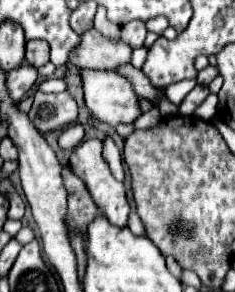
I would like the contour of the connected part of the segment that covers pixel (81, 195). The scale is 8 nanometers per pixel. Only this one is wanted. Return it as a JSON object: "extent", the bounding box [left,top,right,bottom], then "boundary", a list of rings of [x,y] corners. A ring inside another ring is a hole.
{"extent":[63,167,99,233],"boundary":[[[69,167],[63,169],[63,183],[69,193],[69,217],[67,217],[69,231],[73,227],[77,227],[81,233],[85,233],[85,225],[89,223],[89,219],[97,217],[99,211],[89,195],[85,183],[79,177],[75,177]]]}

